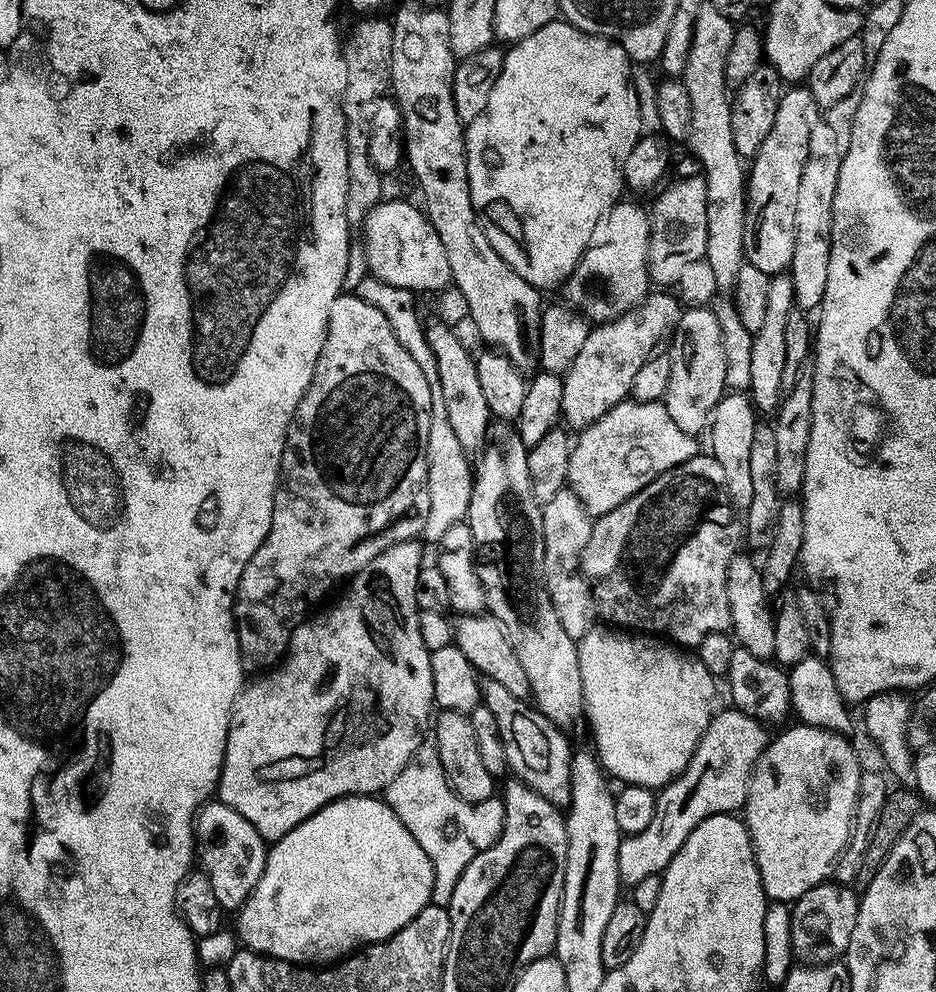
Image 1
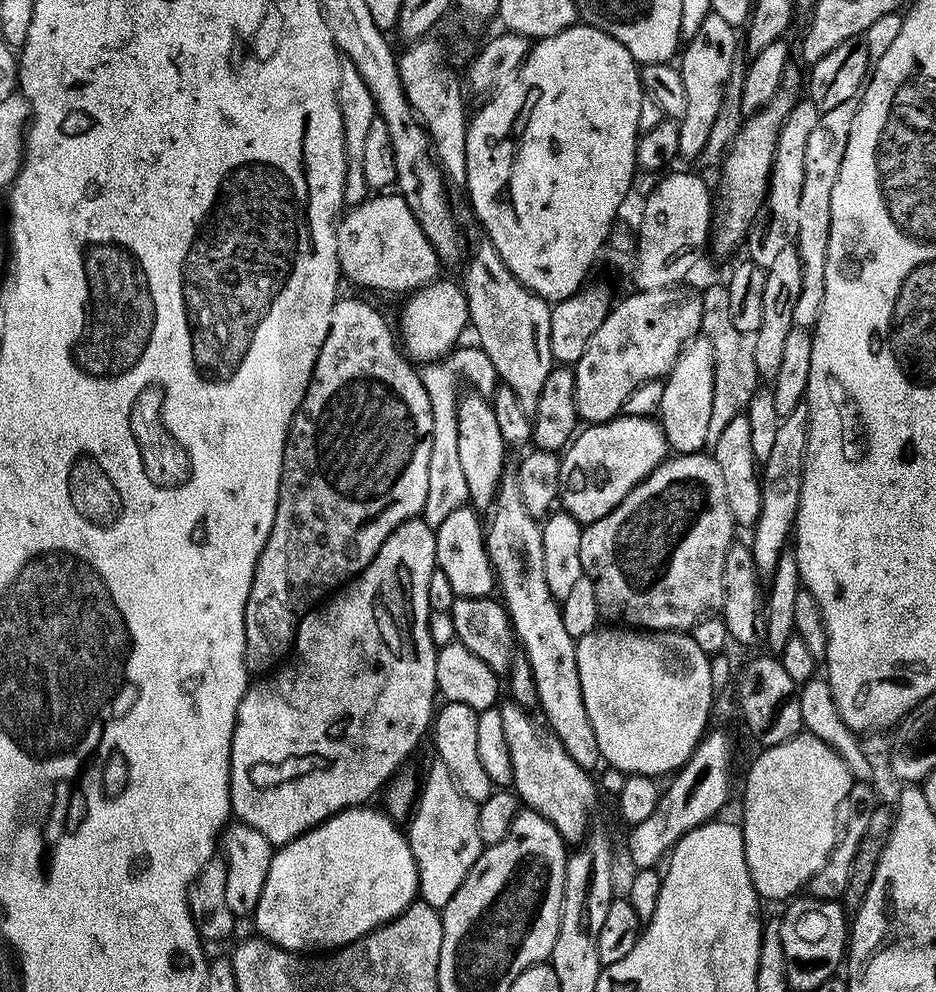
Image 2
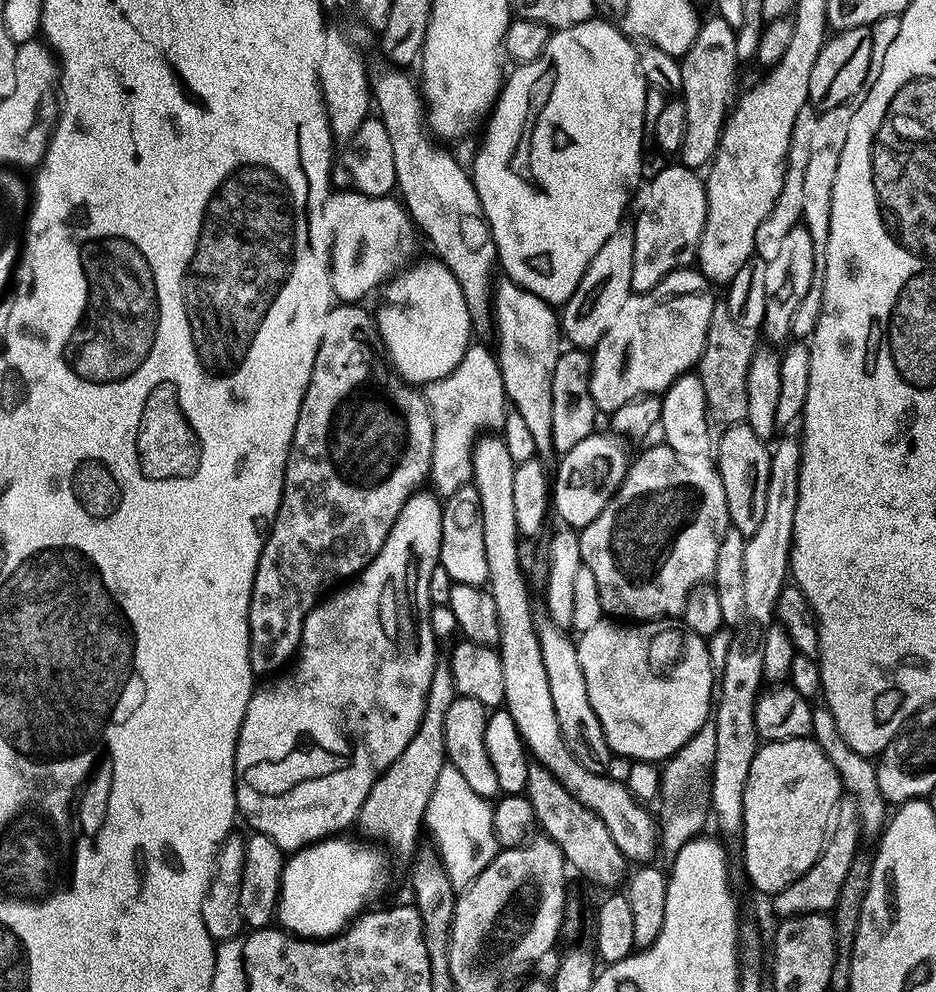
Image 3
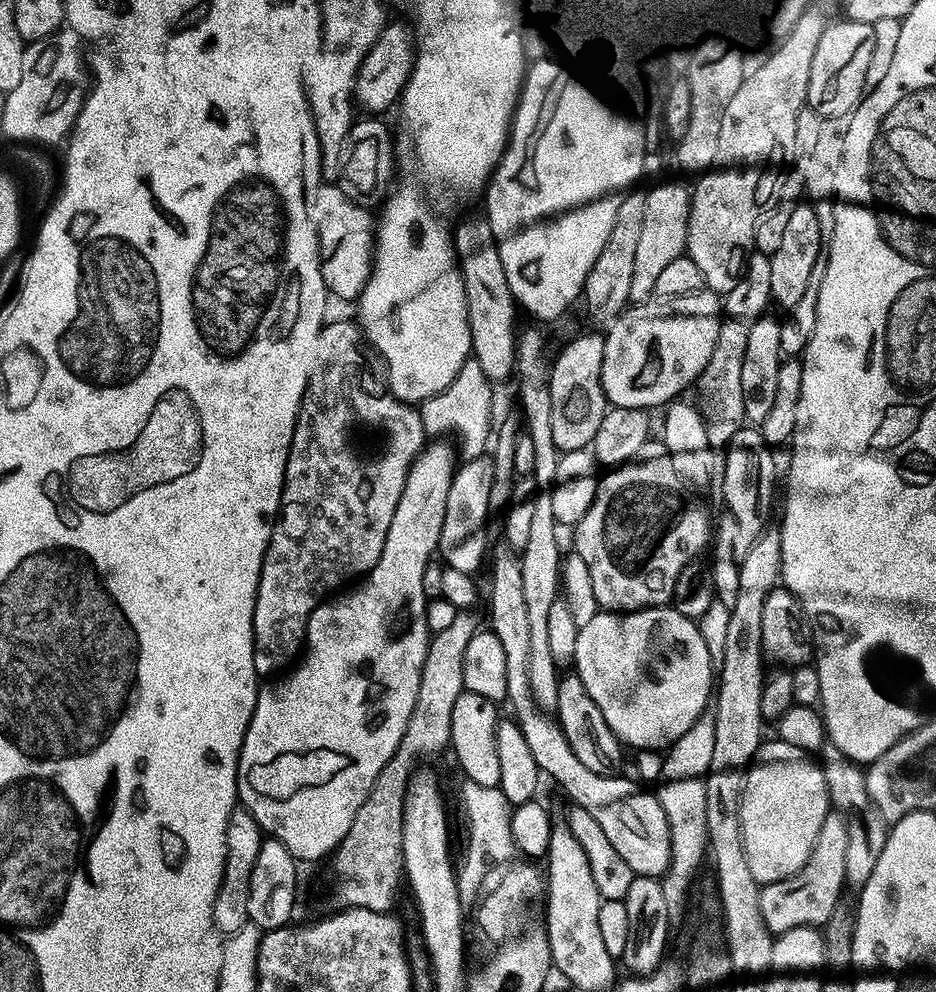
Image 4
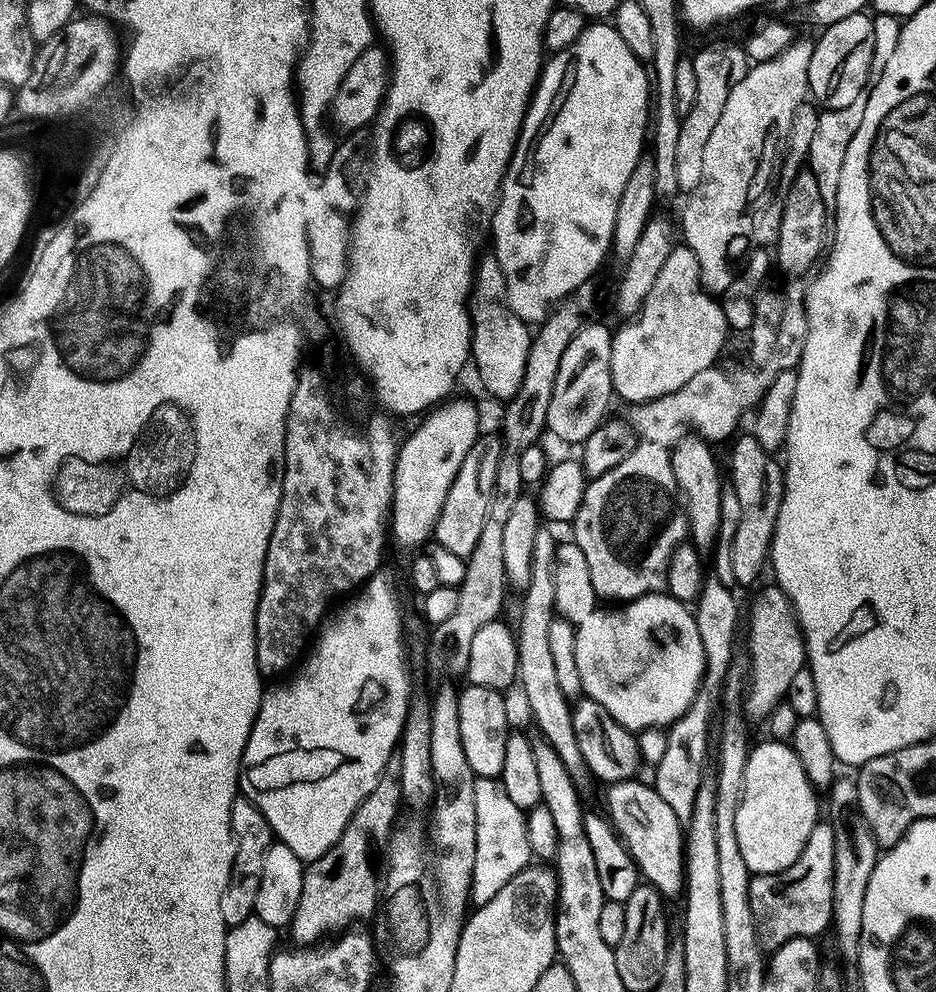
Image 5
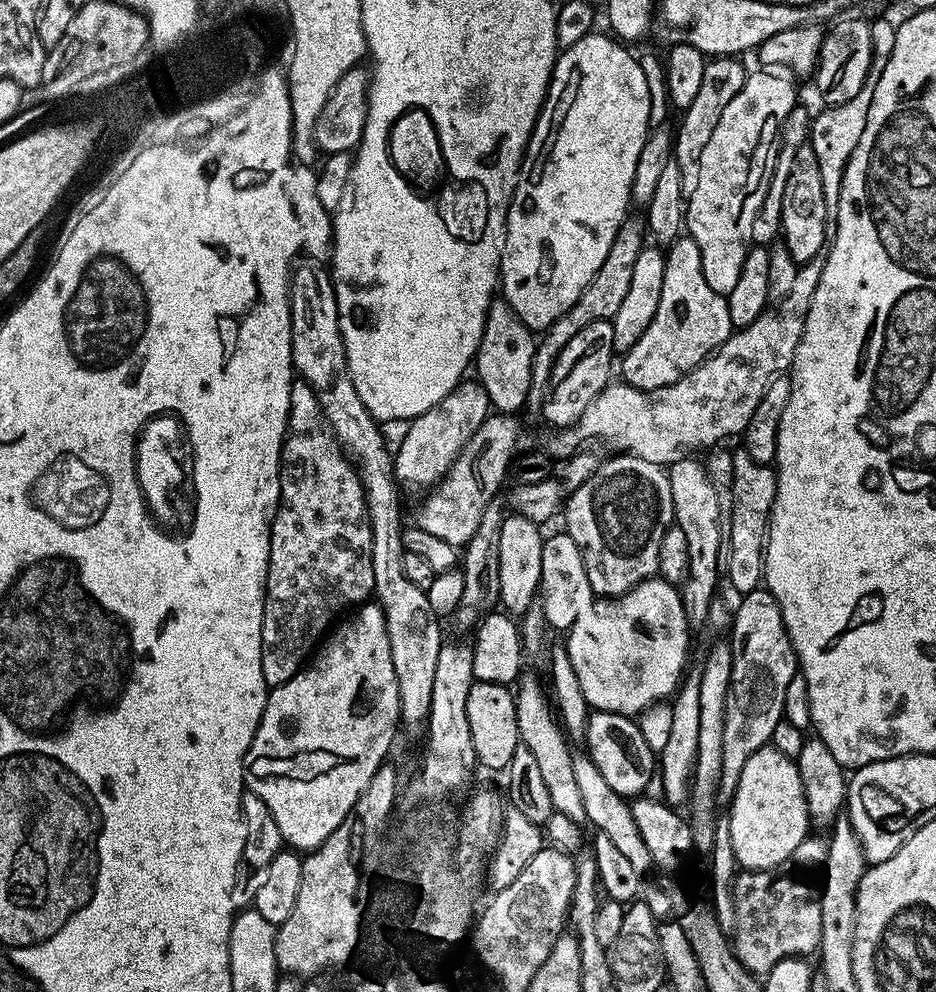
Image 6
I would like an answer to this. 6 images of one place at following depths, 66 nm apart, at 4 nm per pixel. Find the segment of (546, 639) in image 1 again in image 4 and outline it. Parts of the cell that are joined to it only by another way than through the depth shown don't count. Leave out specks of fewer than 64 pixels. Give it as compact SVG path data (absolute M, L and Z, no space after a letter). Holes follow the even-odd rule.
M569 674L568 677L565 675L560 680L555 711L570 750L574 750L578 762L582 762L586 770L594 770L594 774L599 776L610 776L621 771L620 763L624 760L625 749L614 734L614 730L606 726L606 718L602 718L602 710L596 705L594 698L590 698L579 676Z

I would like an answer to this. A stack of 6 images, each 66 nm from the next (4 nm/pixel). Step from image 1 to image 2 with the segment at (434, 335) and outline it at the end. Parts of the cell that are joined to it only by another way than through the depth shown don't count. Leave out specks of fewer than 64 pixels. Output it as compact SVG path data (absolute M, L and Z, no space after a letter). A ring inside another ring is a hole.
M476 391L466 392L457 399L459 461L462 462L466 486L469 487L469 501L477 509L488 510L493 507L496 494L500 490L500 482L506 476L504 472L506 445L491 403Z

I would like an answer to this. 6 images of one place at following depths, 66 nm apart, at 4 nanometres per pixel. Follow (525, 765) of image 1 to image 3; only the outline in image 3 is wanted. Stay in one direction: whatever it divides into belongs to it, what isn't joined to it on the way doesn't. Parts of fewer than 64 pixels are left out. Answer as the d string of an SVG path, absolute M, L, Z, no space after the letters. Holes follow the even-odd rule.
M532 762L528 766L528 784L526 789L528 800L536 815L535 823L540 824L539 831L553 840L564 855L565 861L578 871L593 876L604 890L616 890L625 883L630 872L629 861L625 860L622 850L614 846L614 838L610 838L610 830L606 830L606 822L598 818L594 810L590 810L578 800L540 763Z

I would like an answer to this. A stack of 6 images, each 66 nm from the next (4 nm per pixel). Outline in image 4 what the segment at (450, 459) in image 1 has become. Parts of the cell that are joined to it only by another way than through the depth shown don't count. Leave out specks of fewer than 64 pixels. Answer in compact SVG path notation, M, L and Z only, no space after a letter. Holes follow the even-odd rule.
M474 358L463 364L454 382L444 391L421 401L418 411L422 418L425 435L438 438L440 434L456 434L461 441L459 451L465 459L483 455L486 444L490 442L492 425L490 426L490 410L492 408L492 382L482 372L482 368Z

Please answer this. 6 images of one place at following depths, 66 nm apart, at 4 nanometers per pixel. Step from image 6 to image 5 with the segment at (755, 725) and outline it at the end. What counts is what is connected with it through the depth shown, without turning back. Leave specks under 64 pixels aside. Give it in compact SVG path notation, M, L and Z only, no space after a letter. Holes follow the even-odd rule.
M769 582L752 600L752 609L748 612L748 660L746 659L746 691L742 701L742 712L749 721L767 721L774 710L774 706L781 704L790 690L790 681L798 670L806 666L804 650L804 634L796 620L796 612L792 608L790 598L782 591L779 584Z

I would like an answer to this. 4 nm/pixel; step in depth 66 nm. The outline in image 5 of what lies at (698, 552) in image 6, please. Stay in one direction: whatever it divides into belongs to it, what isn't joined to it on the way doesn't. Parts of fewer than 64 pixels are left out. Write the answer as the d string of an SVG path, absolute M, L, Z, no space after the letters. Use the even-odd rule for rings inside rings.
M685 434L670 449L676 487L682 497L684 513L688 515L690 543L701 554L711 553L717 543L720 515L724 512L724 492L726 496L726 484L725 481L724 484L720 481L720 468L716 465L716 456L708 448L711 448L709 441L702 440L695 434Z

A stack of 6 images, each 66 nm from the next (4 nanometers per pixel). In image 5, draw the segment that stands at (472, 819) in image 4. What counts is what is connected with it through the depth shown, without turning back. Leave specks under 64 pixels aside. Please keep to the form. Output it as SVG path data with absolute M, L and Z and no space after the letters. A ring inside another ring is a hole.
M477 779L474 802L477 803L477 853L470 900L473 905L479 906L490 902L516 874L530 864L534 845L528 837L526 812L513 803L499 779Z

